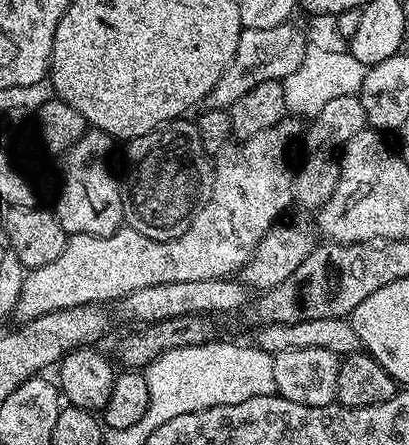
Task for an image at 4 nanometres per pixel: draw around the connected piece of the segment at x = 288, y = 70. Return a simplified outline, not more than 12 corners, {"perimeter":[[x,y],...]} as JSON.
{"perimeter":[[295,23],[244,28],[206,95],[230,110],[257,83],[283,82],[309,40]]}

